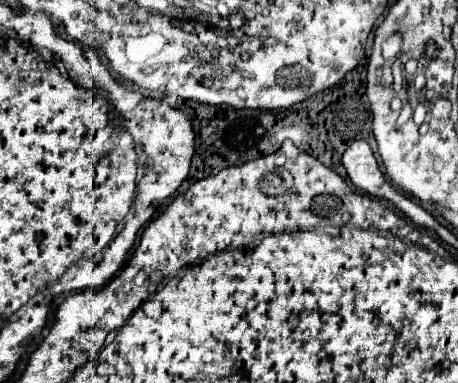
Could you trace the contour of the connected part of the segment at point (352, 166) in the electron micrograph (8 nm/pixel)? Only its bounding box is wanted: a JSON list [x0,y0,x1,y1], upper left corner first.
[342,140,384,196]

